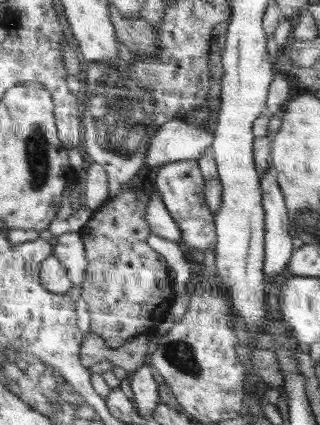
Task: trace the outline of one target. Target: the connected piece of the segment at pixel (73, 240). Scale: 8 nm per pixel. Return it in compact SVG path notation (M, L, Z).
M77 232L66 237L57 237L56 249L53 256L65 266L67 275L73 286L80 286L85 279L88 264L83 241Z

